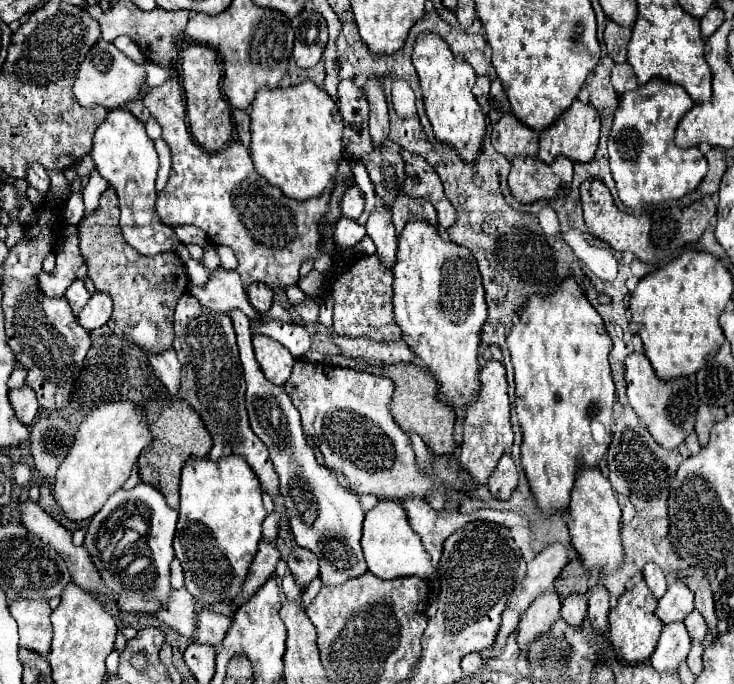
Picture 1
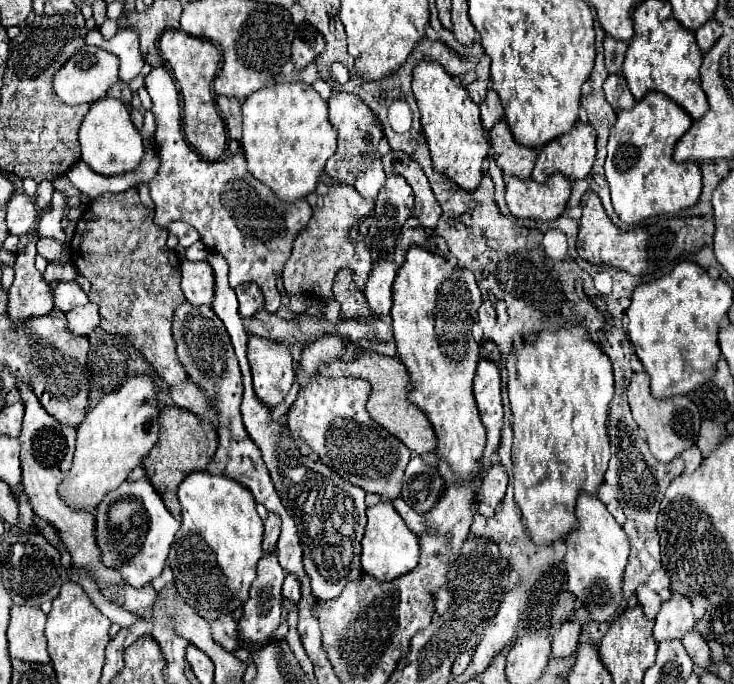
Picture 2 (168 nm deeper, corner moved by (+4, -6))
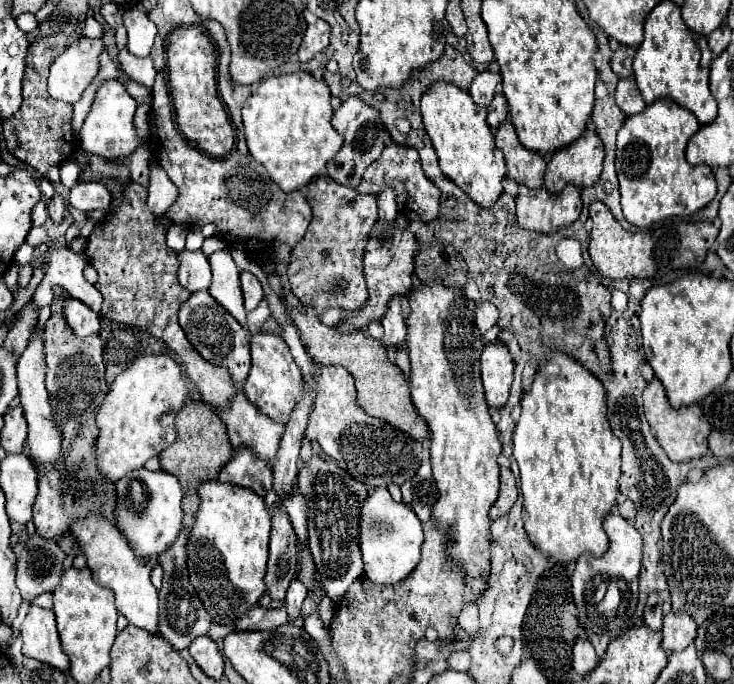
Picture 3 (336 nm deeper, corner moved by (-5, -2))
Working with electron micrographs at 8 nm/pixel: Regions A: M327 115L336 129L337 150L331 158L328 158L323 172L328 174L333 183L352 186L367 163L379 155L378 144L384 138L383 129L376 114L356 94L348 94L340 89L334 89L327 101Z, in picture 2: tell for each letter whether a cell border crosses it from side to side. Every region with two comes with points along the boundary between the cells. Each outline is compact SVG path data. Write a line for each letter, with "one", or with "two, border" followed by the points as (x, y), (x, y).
A: one

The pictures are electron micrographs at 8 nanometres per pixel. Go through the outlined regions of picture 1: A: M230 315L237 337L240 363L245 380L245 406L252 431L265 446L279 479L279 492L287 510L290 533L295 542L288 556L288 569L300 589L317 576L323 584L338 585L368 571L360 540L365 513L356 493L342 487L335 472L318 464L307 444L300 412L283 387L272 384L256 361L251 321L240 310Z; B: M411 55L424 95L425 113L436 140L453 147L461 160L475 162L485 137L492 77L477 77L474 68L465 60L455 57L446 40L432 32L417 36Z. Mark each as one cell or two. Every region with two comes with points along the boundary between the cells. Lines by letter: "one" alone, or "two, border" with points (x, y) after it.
A: two, border (295, 545), (307, 548), (316, 556), (319, 575)
B: two, border (477, 77), (472, 86), (472, 93), (479, 106), (485, 112)

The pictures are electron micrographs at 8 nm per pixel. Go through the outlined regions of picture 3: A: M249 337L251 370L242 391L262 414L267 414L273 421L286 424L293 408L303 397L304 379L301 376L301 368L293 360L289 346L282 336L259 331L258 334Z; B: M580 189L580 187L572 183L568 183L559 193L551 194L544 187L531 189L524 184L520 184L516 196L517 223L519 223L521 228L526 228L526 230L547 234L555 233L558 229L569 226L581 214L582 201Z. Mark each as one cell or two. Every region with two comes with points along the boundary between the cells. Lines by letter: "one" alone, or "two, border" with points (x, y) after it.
A: one
B: one

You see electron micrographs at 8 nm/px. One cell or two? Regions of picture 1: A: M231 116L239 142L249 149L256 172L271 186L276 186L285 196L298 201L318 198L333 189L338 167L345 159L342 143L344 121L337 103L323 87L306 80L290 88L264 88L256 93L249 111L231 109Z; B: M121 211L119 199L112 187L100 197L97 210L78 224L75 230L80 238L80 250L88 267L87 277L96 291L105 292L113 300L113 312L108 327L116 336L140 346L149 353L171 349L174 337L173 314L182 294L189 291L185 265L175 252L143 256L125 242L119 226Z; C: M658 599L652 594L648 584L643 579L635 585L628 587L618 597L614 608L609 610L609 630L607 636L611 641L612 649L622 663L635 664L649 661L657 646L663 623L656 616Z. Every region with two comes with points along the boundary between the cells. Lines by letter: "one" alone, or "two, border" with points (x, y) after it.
A: two, border (249, 111), (249, 130), (249, 149)
B: one
C: one

